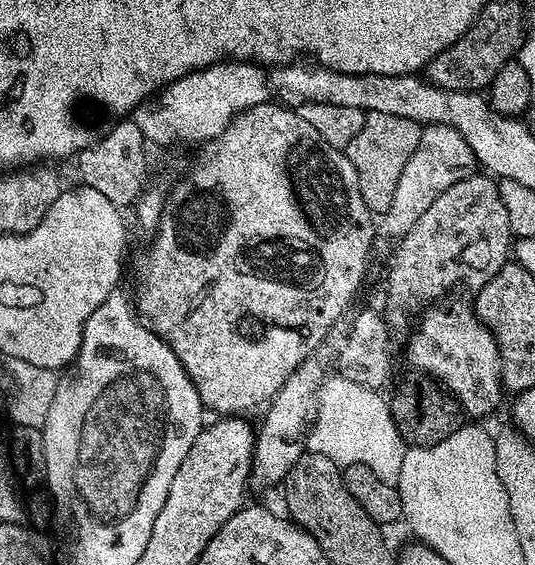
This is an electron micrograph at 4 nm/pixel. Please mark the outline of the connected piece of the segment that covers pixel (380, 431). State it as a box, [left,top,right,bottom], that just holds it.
[305,374,408,484]

